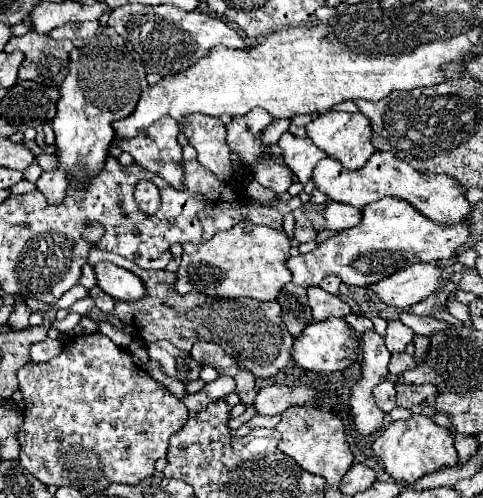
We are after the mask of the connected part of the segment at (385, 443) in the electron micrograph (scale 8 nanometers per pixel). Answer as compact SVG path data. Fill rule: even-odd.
M412 414L408 420L390 422L374 440L372 450L376 458L384 462L386 472L400 482L414 482L420 476L444 466L458 464L458 452L454 448L454 436L448 428L438 426L430 416Z

